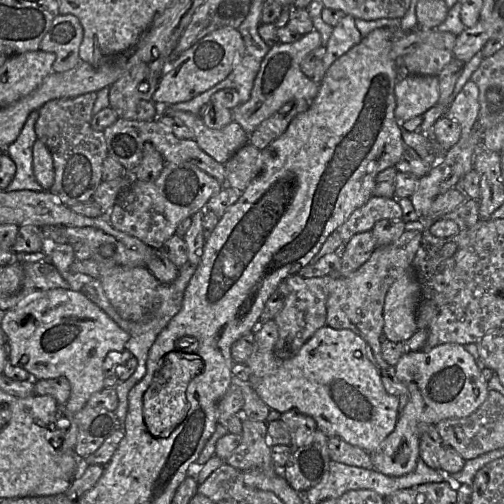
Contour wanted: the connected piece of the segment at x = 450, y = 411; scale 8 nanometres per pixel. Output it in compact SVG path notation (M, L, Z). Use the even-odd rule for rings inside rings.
M443 343L429 350L406 351L394 368L397 378L409 390L409 399L399 412L394 430L370 455L375 470L387 476L399 477L416 468L419 459L419 424L435 425L447 418L464 418L480 407L489 390L474 357L457 343Z

